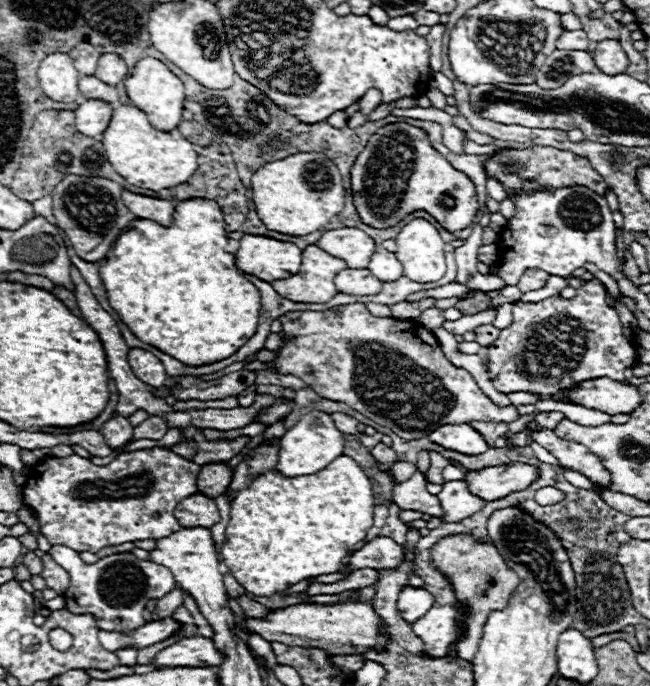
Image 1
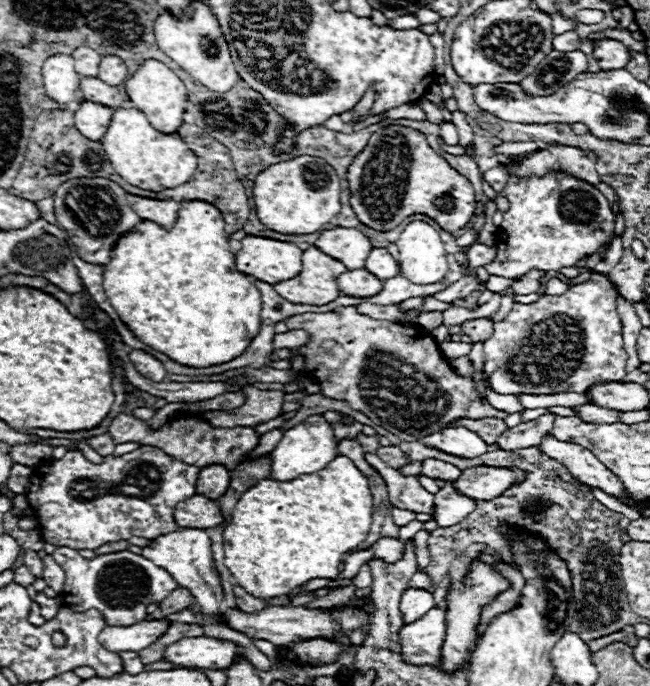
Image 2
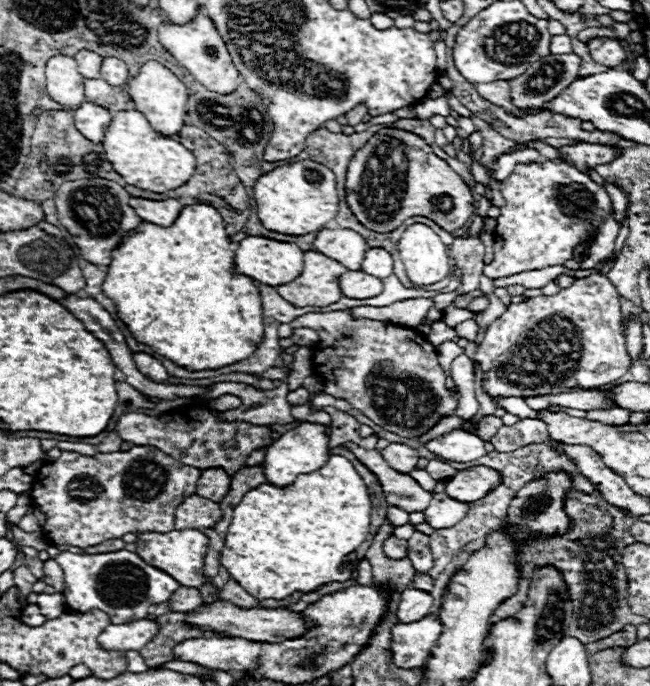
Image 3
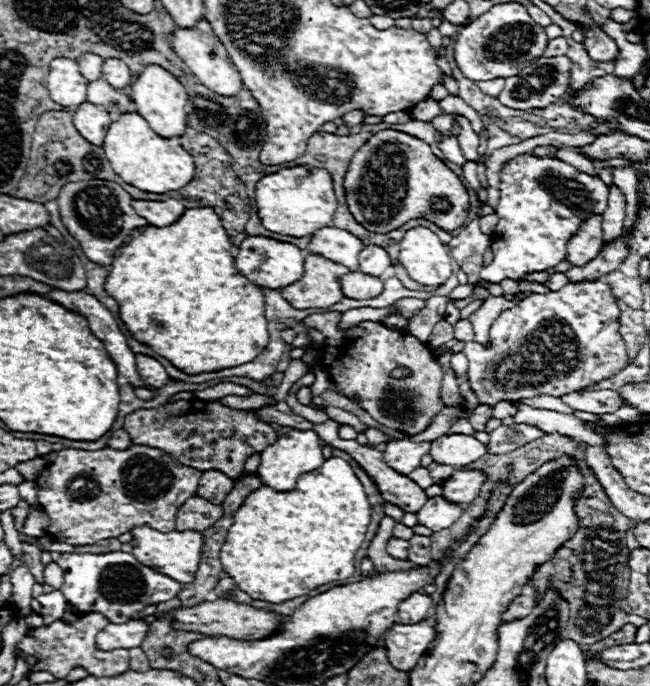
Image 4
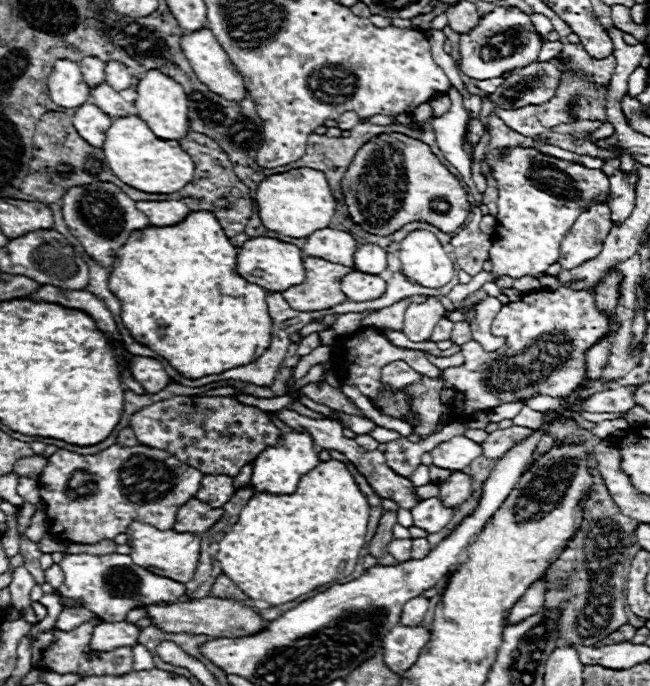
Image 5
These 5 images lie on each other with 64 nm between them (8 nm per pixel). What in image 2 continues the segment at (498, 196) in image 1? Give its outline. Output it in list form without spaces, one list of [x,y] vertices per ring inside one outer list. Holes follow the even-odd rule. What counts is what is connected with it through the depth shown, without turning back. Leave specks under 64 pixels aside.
[[[498,164],[494,168],[484,172],[484,179],[497,192],[501,193],[509,176],[505,164]]]

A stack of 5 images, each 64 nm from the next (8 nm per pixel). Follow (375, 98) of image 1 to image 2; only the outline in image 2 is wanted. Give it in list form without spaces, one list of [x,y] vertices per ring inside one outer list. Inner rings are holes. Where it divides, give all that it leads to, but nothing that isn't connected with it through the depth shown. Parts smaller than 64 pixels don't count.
[[[368,90],[366,96],[358,102],[358,106],[354,106],[354,110],[352,110],[352,120],[358,120],[360,116],[368,116],[368,112],[370,112],[370,108],[372,108],[372,102],[374,102],[374,92]]]

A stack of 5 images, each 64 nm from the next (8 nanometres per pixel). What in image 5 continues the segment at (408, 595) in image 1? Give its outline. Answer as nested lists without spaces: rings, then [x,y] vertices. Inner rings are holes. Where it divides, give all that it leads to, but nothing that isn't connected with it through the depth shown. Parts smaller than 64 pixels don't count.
[[[424,596],[412,598],[412,600],[406,602],[406,606],[402,608],[400,624],[404,624],[404,626],[418,626],[418,624],[424,620],[426,610],[428,610],[428,598],[424,598]]]

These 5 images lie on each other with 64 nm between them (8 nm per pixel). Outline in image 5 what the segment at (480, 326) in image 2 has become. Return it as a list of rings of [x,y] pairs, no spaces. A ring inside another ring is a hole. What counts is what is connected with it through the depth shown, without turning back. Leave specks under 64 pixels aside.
[[[456,322],[454,328],[452,328],[452,334],[450,334],[450,342],[462,346],[462,344],[466,344],[468,340],[472,340],[470,324],[466,324],[466,322]]]

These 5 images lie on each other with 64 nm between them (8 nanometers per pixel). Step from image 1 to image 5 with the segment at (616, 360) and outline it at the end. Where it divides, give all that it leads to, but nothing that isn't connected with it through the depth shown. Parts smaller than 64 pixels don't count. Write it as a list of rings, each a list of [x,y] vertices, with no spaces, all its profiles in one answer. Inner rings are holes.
[[[558,288],[554,292],[532,292],[532,294],[524,294],[518,302],[510,302],[506,306],[502,306],[502,310],[496,314],[496,318],[492,320],[492,334],[504,338],[504,346],[496,352],[486,352],[480,342],[470,340],[466,342],[466,346],[462,346],[462,356],[464,356],[464,364],[458,368],[444,368],[442,374],[438,378],[416,378],[416,372],[402,360],[398,362],[390,362],[384,370],[382,370],[382,382],[386,382],[386,386],[394,386],[398,390],[404,390],[412,402],[410,402],[410,416],[412,420],[412,428],[414,432],[424,440],[428,436],[432,436],[436,432],[436,426],[442,422],[442,416],[448,416],[450,420],[470,420],[474,414],[478,412],[486,412],[492,410],[504,402],[516,402],[516,400],[528,400],[532,396],[544,394],[544,396],[552,396],[552,398],[562,398],[566,396],[570,390],[574,390],[584,376],[584,352],[590,350],[606,332],[608,332],[608,316],[602,314],[600,310],[596,310],[594,306],[594,290],[570,290],[570,288]],[[560,306],[564,310],[568,310],[568,314],[560,314]],[[442,388],[454,390],[452,402],[444,404],[440,398]]]

